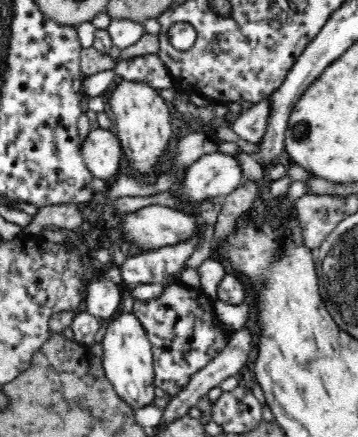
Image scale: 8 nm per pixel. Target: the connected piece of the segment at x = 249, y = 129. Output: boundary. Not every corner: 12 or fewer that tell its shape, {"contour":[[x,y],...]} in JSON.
{"contour":[[269,96],[230,125],[242,140],[258,144],[270,114]]}

